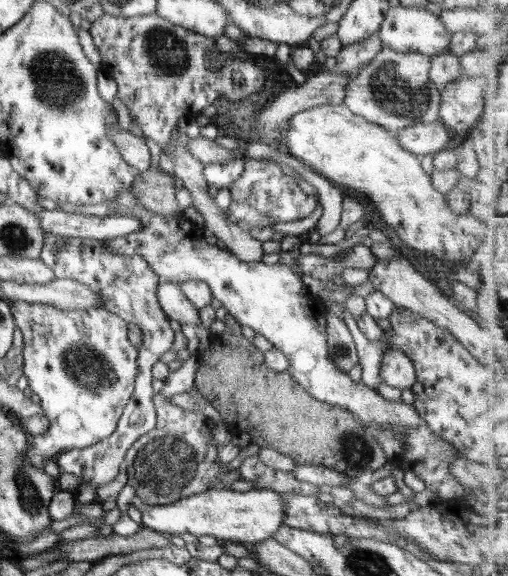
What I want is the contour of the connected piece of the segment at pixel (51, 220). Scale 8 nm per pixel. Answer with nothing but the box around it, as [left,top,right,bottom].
[39,209,143,241]

